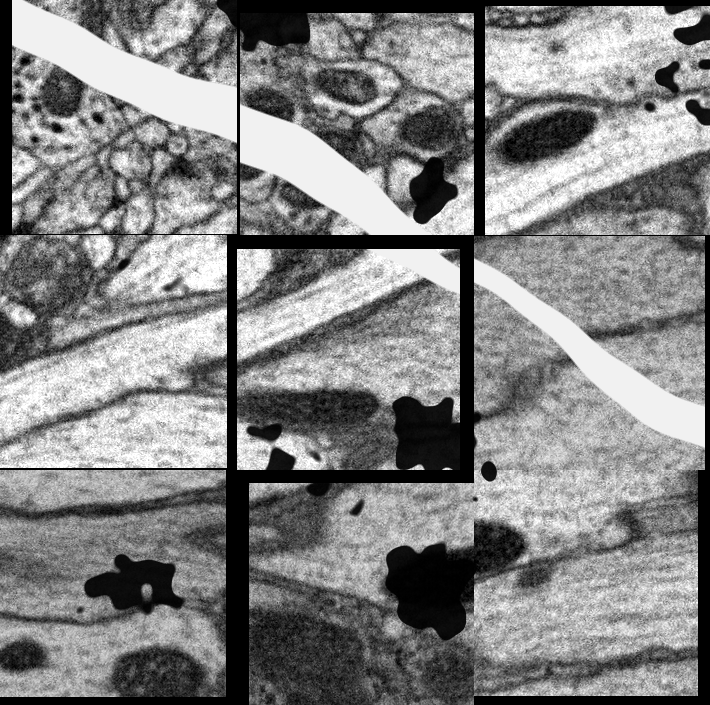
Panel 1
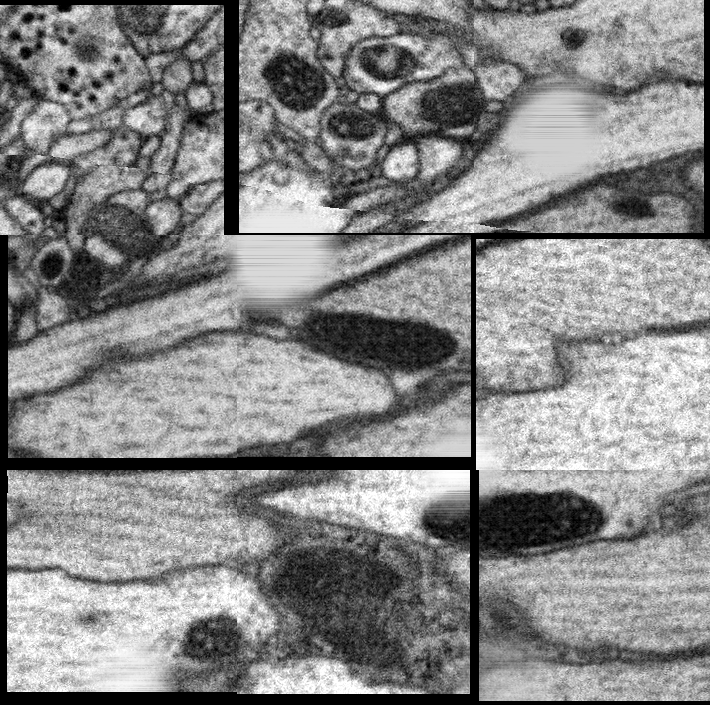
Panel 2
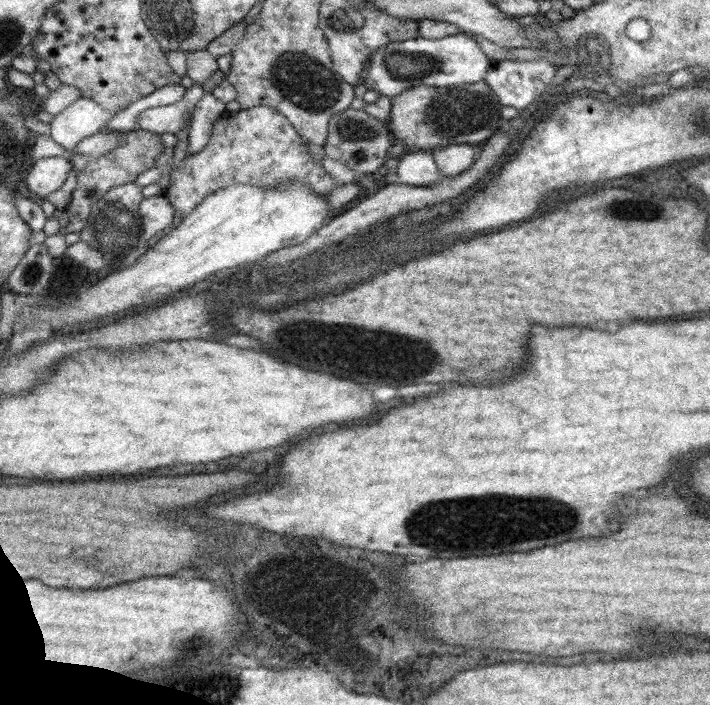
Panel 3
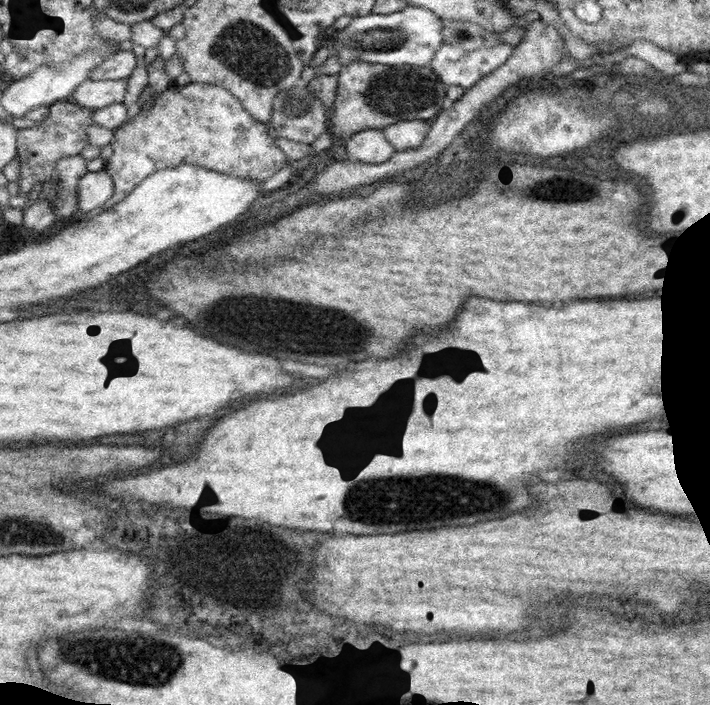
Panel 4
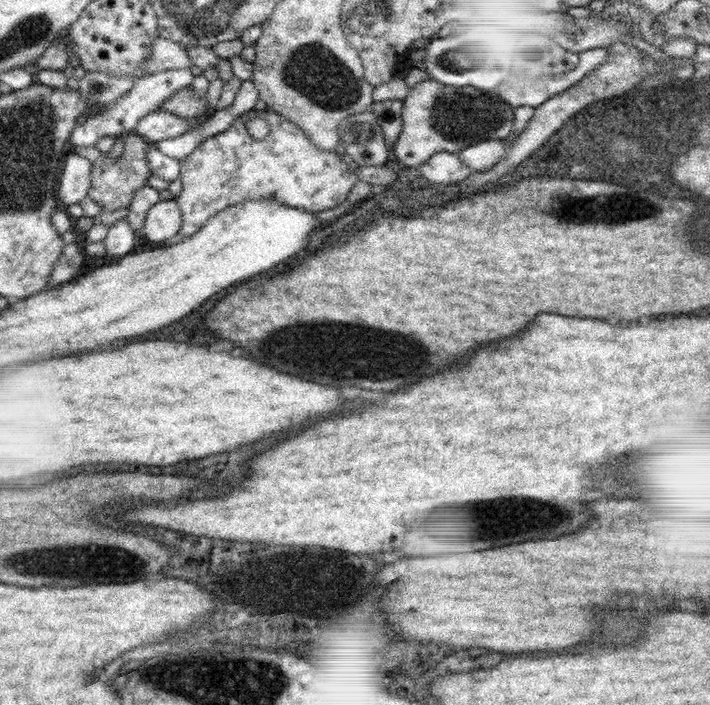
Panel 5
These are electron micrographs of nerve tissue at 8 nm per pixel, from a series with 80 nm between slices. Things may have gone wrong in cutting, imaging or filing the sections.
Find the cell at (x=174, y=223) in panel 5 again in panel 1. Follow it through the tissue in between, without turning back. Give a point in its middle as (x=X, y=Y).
(x=98, y=248)

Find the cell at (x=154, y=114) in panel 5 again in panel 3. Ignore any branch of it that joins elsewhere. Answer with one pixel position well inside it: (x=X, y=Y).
(x=169, y=119)

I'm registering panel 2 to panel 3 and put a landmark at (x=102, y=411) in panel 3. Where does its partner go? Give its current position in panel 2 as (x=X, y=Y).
(x=124, y=400)

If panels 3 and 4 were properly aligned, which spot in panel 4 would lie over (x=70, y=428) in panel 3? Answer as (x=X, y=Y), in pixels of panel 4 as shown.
(x=13, y=399)

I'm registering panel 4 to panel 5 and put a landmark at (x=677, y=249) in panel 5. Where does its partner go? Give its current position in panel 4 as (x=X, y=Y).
(x=603, y=232)

